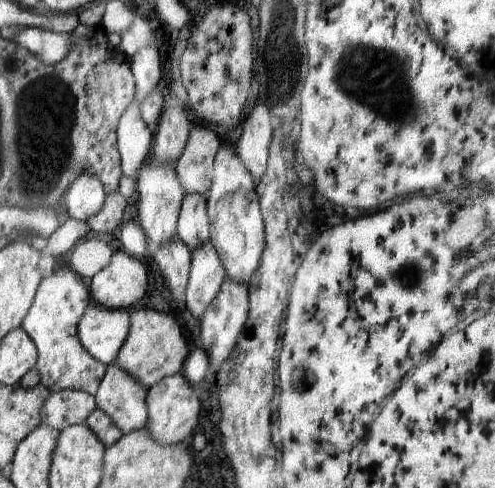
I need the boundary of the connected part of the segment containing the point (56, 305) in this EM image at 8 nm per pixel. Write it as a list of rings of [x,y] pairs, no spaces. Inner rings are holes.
[[[58,265],[57,271],[53,271],[53,275],[47,277],[47,279],[42,279],[33,304],[27,315],[25,315],[25,319],[22,319],[21,328],[29,335],[38,353],[36,369],[41,375],[40,384],[49,390],[50,393],[80,390],[94,397],[107,371],[107,366],[97,361],[97,359],[93,359],[79,343],[77,325],[81,315],[85,313],[85,309],[92,303],[89,290],[85,287],[86,284],[86,281],[81,279],[72,269]]]

